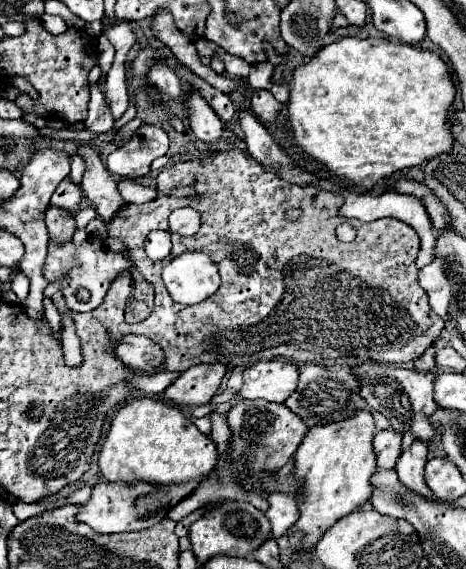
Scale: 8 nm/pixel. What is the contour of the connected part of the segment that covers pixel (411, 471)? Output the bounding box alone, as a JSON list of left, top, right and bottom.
[395,439,433,499]

